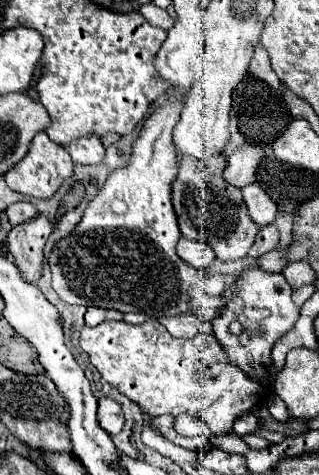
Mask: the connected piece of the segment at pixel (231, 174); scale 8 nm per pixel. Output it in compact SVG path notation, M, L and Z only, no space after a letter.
M244 143L238 149L234 149L234 153L228 157L224 177L228 179L228 183L236 187L246 187L248 183L256 181L256 171L264 161L264 157L266 155L262 147Z

